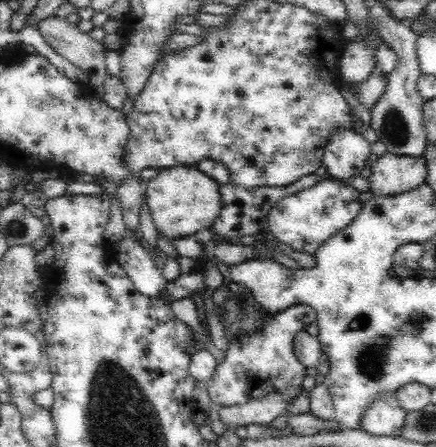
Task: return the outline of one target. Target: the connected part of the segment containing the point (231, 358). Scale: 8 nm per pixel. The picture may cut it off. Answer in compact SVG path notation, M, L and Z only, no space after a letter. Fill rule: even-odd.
M296 304L280 310L265 320L262 329L247 338L240 338L228 345L224 359L213 367L206 381L207 393L212 405L236 406L251 400L262 400L269 394L281 394L292 403L304 389L306 367L299 362L293 350L295 333L302 332L317 319L315 309L309 305Z

